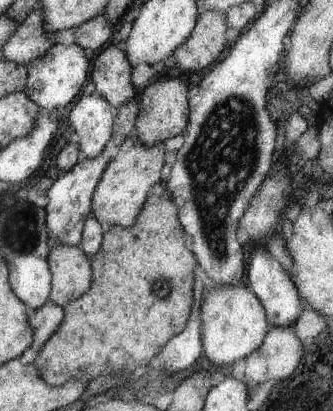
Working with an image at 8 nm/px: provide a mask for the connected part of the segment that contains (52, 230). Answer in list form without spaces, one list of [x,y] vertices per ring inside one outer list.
[[[113,151],[101,153],[86,162],[76,163],[68,172],[61,174],[56,182],[50,186],[46,196],[48,204],[45,206],[45,227],[54,244],[78,247],[84,236],[86,222],[92,216],[93,192],[110,162]]]

